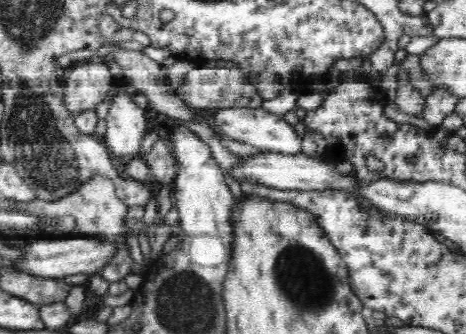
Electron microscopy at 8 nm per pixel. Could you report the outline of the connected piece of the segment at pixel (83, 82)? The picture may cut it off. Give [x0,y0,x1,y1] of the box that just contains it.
[63,62,113,117]

